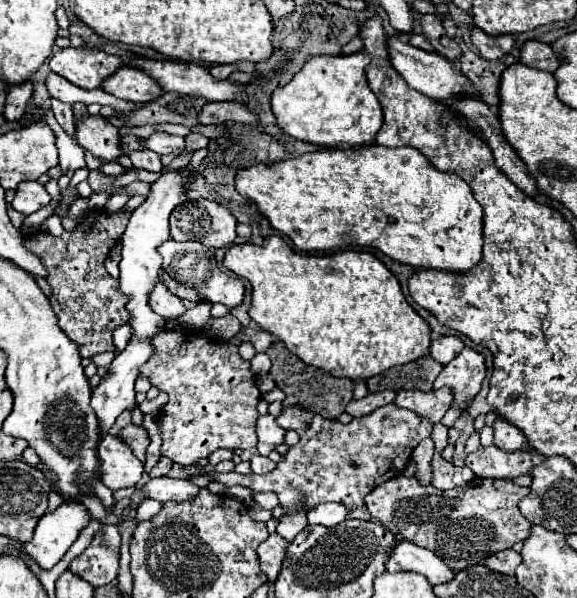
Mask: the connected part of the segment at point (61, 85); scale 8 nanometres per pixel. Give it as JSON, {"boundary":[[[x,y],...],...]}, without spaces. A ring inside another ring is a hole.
{"boundary":[[[51,72],[45,80],[47,84],[47,90],[51,94],[51,98],[57,98],[61,102],[67,102],[67,104],[75,104],[75,102],[81,102],[81,104],[91,104],[91,102],[97,102],[101,106],[107,106],[107,100],[111,100],[111,94],[107,92],[101,92],[101,90],[83,90],[83,88],[75,88],[75,84],[63,80],[59,74]]]}

